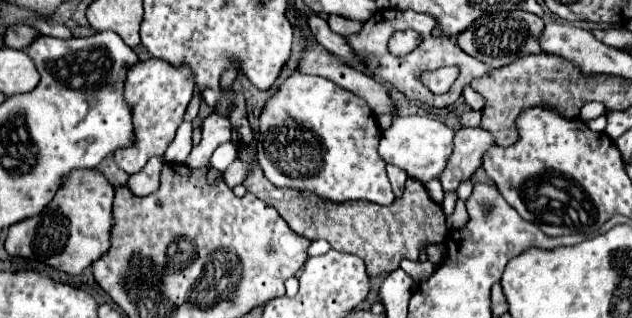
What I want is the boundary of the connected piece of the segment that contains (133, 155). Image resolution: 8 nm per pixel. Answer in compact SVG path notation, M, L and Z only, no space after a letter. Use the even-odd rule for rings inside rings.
M147 59L127 67L123 95L131 109L135 141L127 147L119 147L113 151L113 159L119 169L123 169L127 175L133 175L141 171L151 157L165 155L177 127L183 123L183 113L193 97L193 89L195 85L191 85L191 73L187 73L187 69L175 69L173 65L167 65L167 61Z

